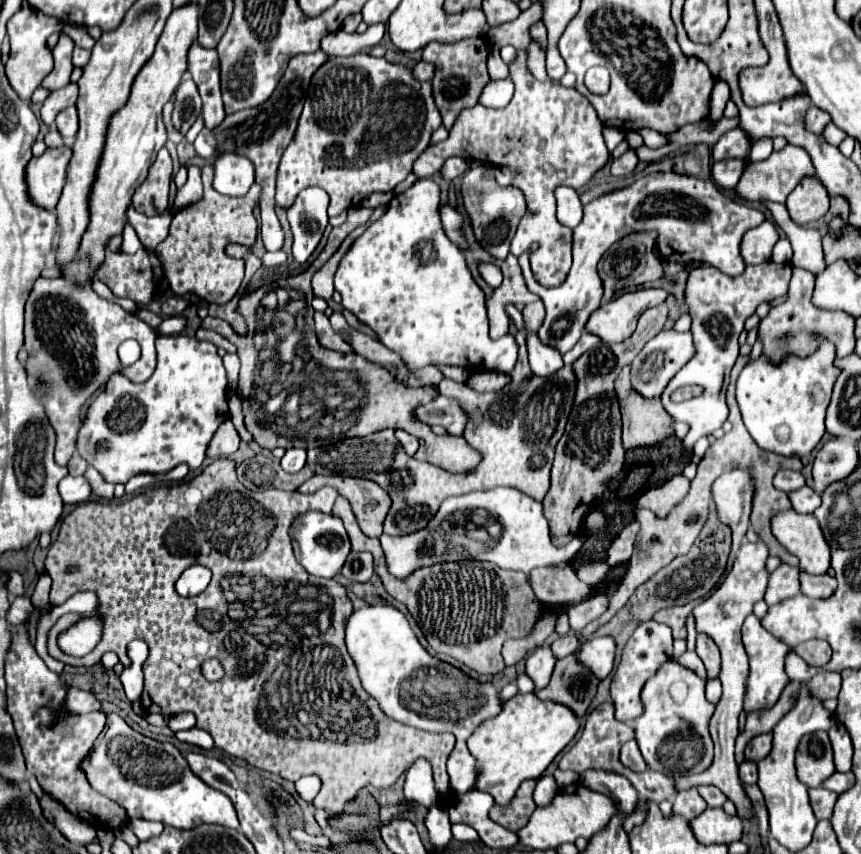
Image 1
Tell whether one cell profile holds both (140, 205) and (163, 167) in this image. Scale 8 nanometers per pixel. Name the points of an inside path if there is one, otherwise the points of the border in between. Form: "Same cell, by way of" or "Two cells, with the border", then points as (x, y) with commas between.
Same cell, by way of (147, 195), (159, 187)

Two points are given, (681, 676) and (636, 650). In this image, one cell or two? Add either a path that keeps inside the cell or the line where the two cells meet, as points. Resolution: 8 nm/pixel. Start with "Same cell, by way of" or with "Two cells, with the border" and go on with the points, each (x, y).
Two cells, with the border (633, 725), (634, 720), (640, 717), (644, 711), (640, 700), (642, 688), (656, 674), (657, 669), (663, 663), (669, 662), (673, 658)

